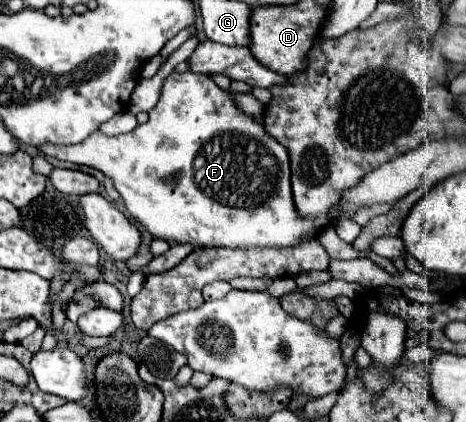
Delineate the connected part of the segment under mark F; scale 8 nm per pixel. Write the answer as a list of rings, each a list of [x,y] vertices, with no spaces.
[[[172,71],[162,87],[162,95],[158,105],[150,111],[150,119],[144,125],[138,125],[134,131],[124,133],[124,135],[116,135],[116,137],[108,137],[102,131],[94,131],[88,139],[84,139],[82,143],[76,145],[52,145],[46,143],[40,149],[44,155],[48,157],[56,157],[62,161],[70,161],[76,165],[86,165],[86,167],[94,167],[98,171],[102,171],[106,177],[110,177],[114,181],[114,189],[120,193],[126,209],[130,211],[132,219],[136,219],[140,225],[144,225],[156,239],[172,239],[176,243],[194,243],[198,247],[294,247],[298,243],[302,243],[302,239],[312,233],[312,219],[300,219],[296,215],[296,207],[292,201],[292,189],[290,189],[290,157],[288,157],[288,149],[284,145],[280,145],[276,139],[272,139],[264,125],[258,123],[254,117],[248,117],[244,111],[240,111],[232,99],[232,95],[228,91],[222,91],[208,75],[204,73],[176,73]]]

